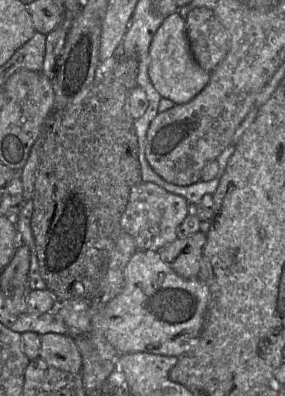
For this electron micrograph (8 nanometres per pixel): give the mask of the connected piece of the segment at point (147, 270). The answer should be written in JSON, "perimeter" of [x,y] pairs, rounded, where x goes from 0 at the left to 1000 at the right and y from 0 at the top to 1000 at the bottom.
{"perimeter":[[[477,631],[460,646],[453,662],[439,674],[435,717],[428,732],[386,758],[351,785],[330,788],[330,780],[316,775],[316,758],[274,758],[274,760],[204,760],[196,788],[221,806],[242,846],[281,848],[305,846],[323,828],[351,828],[361,838],[379,866],[414,889],[414,894],[453,894],[453,891],[526,891],[572,899],[618,899],[632,902],[667,881],[674,881],[698,856],[698,846],[712,831],[723,795],[730,785],[730,730],[712,715],[702,699],[653,705],[614,689],[600,674],[593,674],[558,646],[554,634],[533,631]]]}

